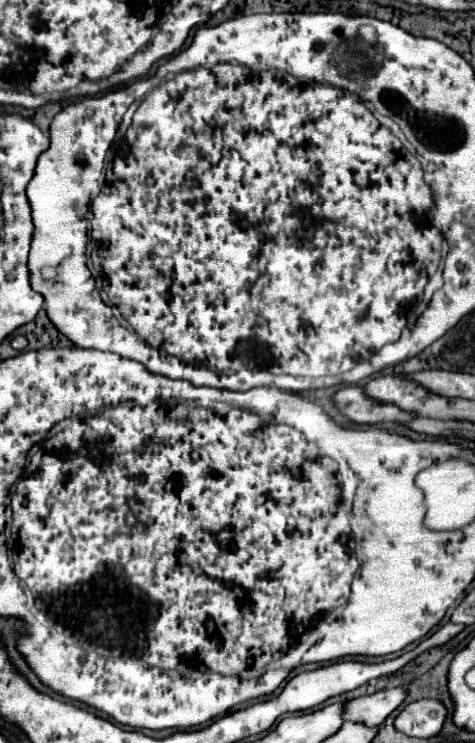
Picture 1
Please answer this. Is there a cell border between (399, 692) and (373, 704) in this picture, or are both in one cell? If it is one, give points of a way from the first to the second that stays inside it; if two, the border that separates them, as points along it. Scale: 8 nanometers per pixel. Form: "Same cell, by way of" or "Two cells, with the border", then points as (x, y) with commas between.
Same cell, by way of (381, 706)

